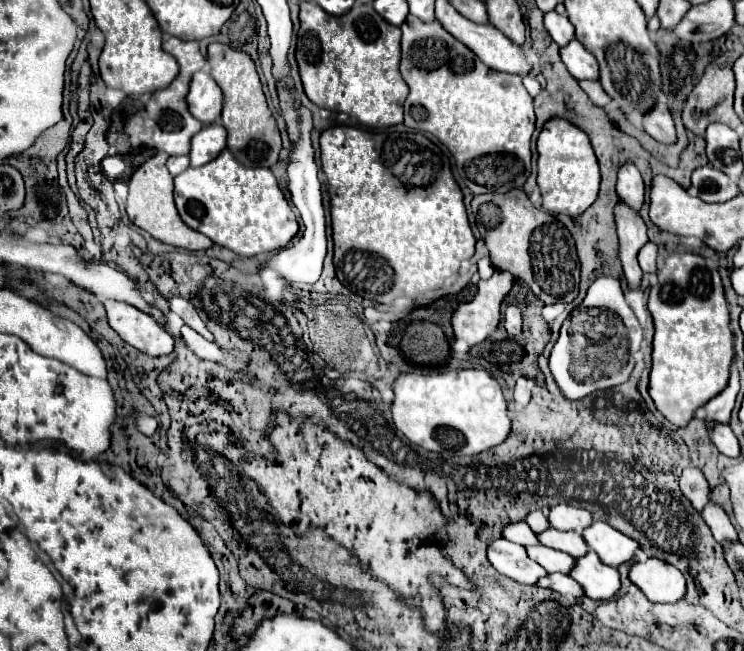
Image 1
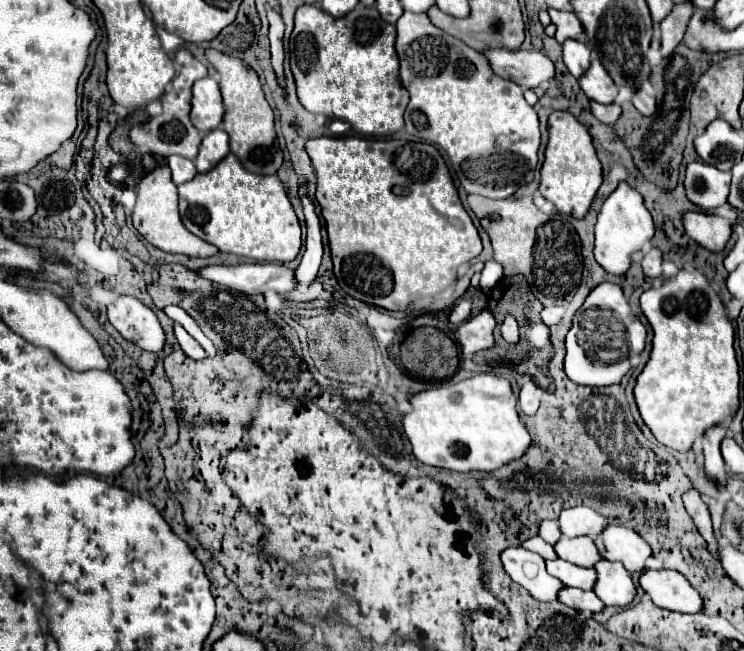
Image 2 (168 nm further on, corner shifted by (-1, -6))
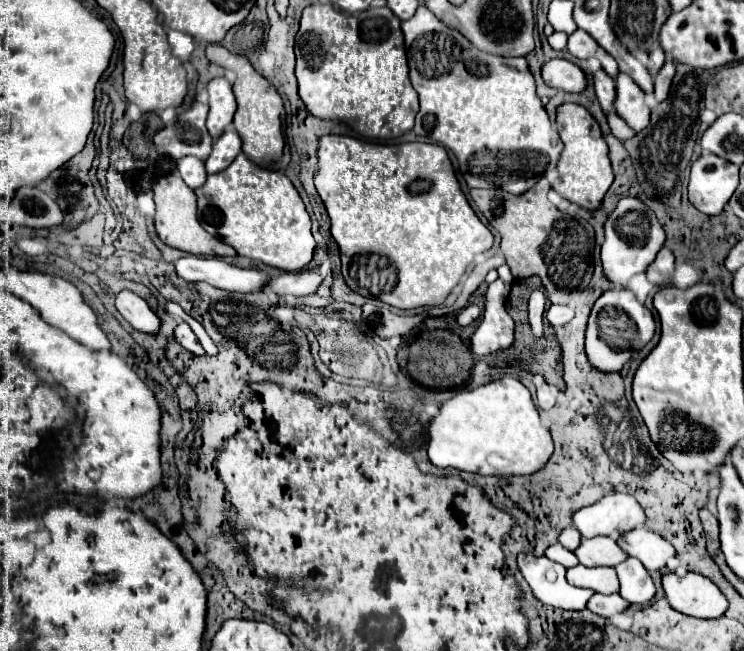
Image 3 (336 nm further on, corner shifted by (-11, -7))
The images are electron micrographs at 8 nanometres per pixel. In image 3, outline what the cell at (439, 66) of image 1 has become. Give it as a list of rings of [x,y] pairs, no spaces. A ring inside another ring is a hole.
[[[424,4],[418,6],[410,20],[402,22],[402,30],[406,36],[410,80],[420,96],[414,132],[454,152],[468,188],[490,188],[510,194],[522,194],[532,188],[546,172],[550,160],[558,162],[562,142],[536,96],[536,82],[526,58],[502,58],[474,48],[462,34],[444,26]]]

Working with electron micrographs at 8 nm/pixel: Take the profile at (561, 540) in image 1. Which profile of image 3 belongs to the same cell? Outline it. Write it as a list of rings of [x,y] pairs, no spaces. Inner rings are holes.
[[[596,536],[590,540],[584,538],[574,554],[584,566],[616,566],[628,558],[628,554],[624,554],[616,540],[608,536]]]

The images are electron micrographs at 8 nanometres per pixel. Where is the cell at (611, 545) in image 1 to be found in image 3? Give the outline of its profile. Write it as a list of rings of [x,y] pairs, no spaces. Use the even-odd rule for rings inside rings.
[[[634,528],[622,534],[618,538],[618,546],[622,546],[628,556],[638,558],[646,566],[646,570],[664,568],[668,558],[676,554],[670,542],[666,542],[660,534],[646,528]]]

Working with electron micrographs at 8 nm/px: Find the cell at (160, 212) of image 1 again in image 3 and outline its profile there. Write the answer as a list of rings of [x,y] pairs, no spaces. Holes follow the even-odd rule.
[[[178,172],[159,177],[153,184],[152,191],[154,202],[156,202],[154,226],[156,226],[156,232],[162,238],[162,242],[166,242],[172,248],[184,250],[188,254],[196,254],[196,256],[236,256],[236,250],[232,250],[232,246],[228,246],[226,242],[208,234],[200,226],[198,216],[196,216],[196,194],[192,188],[186,186],[186,182],[180,178]]]

